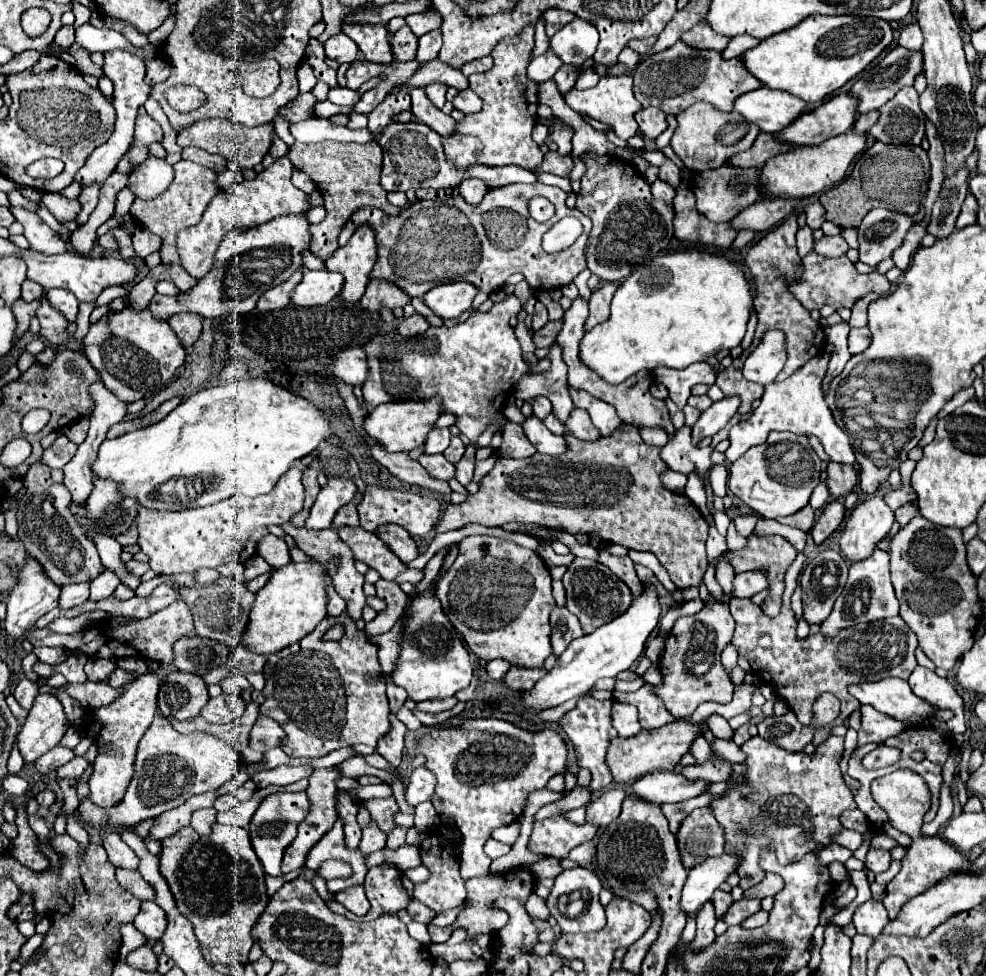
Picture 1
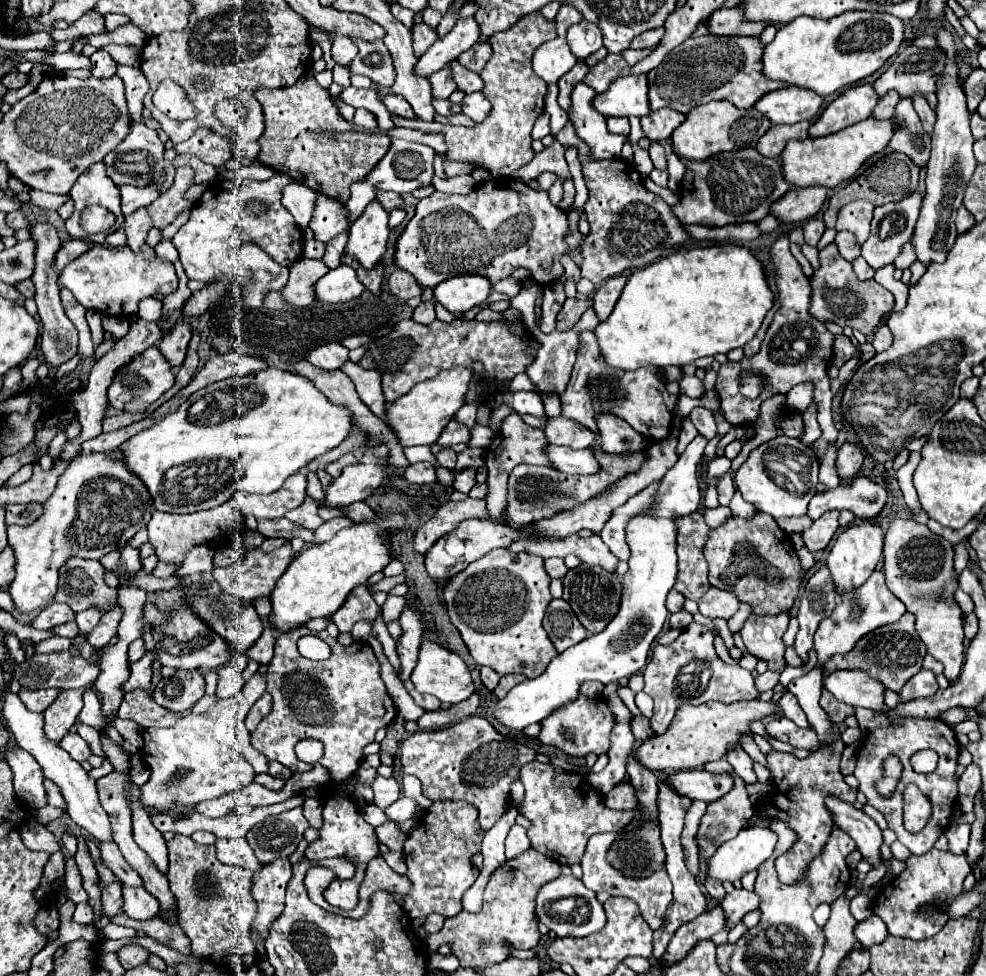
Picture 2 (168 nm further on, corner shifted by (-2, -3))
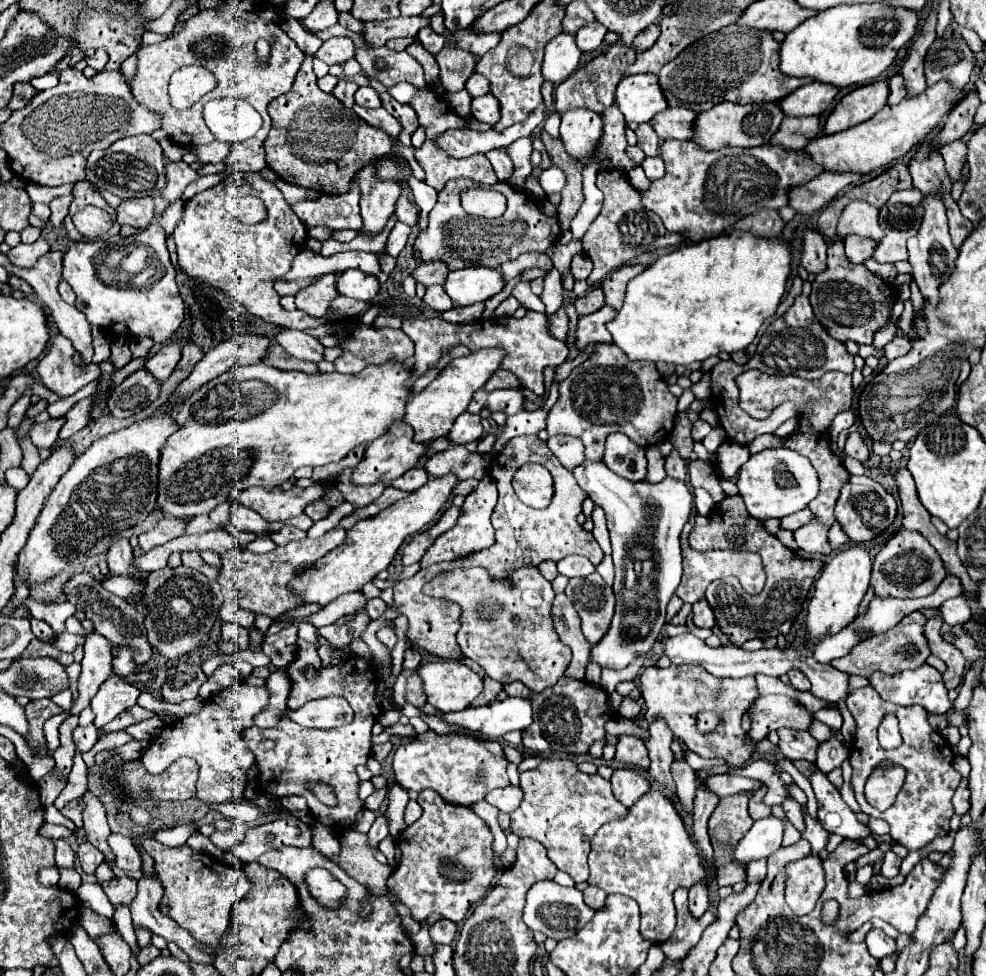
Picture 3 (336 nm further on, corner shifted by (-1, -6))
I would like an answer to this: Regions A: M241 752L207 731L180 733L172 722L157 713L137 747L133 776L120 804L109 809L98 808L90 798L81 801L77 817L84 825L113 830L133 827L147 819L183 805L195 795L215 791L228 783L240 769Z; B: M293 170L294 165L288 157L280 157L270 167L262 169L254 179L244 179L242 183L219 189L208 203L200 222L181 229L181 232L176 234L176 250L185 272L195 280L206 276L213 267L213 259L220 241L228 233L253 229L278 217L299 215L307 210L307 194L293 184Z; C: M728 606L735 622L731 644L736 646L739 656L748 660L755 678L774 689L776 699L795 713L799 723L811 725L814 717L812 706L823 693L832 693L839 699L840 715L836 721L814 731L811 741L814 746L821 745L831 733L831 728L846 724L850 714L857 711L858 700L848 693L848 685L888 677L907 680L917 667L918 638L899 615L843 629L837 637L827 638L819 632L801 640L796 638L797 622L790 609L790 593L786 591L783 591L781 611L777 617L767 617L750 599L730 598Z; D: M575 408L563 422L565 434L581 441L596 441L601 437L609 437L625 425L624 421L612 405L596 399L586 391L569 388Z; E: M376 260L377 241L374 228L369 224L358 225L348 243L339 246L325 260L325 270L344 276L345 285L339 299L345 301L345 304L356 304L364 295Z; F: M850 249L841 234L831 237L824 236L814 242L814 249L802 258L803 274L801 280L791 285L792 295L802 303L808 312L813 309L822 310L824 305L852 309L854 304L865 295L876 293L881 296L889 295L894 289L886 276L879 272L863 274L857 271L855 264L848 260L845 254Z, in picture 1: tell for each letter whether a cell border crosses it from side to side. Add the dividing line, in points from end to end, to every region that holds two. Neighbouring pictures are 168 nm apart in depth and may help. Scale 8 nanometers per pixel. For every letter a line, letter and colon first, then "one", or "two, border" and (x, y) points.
A: one
B: one
C: one
D: two, border (575, 408), (583, 408), (587, 412), (589, 419), (601, 436)
E: one
F: two, border (812, 250), (815, 250), (820, 255), (832, 257), (845, 254)

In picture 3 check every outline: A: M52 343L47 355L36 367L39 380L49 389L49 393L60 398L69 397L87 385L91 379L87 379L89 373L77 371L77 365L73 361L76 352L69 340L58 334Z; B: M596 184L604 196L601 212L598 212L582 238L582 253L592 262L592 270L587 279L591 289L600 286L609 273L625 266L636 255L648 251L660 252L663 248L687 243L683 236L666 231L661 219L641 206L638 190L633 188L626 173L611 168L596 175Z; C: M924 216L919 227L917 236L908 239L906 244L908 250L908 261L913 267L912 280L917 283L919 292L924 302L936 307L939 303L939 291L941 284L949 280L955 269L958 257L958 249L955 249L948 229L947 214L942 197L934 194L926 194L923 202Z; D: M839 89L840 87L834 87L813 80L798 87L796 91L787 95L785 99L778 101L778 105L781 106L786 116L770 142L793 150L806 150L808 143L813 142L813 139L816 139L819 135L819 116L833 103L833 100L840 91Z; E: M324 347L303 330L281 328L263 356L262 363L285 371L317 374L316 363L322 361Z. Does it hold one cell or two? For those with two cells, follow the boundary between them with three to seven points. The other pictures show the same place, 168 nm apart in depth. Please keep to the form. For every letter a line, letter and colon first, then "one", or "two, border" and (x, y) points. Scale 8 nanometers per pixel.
A: one
B: one
C: one
D: two, border (819, 115), (802, 116), (786, 116)
E: two, border (273, 342), (276, 341), (291, 355), (312, 361), (315, 364)

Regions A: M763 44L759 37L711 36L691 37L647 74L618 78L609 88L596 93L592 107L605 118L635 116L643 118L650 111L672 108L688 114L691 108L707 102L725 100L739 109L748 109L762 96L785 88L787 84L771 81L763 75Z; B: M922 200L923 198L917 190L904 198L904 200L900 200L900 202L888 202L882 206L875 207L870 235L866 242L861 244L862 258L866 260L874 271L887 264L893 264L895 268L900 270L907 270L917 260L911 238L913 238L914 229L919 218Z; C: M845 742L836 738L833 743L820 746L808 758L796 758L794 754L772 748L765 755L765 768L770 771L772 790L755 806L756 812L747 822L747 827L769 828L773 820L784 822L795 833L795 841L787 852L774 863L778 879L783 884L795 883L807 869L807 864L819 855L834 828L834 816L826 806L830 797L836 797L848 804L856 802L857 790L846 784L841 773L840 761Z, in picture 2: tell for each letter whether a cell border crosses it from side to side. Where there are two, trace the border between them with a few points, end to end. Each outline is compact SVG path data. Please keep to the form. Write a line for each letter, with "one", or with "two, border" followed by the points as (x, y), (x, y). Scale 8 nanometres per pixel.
A: two, border (647, 74), (646, 94), (648, 106), (651, 110)
B: two, border (910, 239), (900, 248), (900, 251), (893, 259), (893, 263)
C: one

